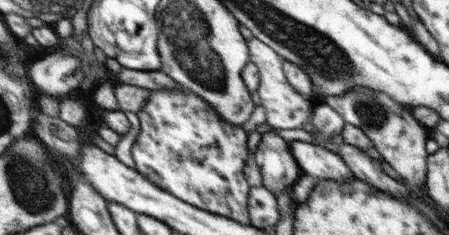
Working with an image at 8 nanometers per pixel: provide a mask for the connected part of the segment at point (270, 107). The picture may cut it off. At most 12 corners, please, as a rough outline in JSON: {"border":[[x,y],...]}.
{"border":[[255,38],[249,61],[265,123],[300,129],[314,109],[288,83],[278,53]]}

